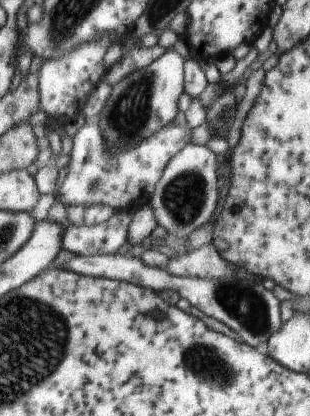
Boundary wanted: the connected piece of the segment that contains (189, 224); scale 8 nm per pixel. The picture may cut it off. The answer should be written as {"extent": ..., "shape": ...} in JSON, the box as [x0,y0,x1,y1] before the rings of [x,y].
{"extent":[149,142,217,239],"shape":[[[190,142],[169,160],[149,202],[157,224],[165,228],[167,236],[173,234],[188,239],[192,232],[209,222],[217,206],[217,176],[216,154],[206,145]]]}

